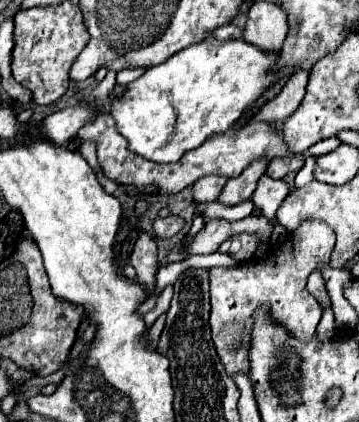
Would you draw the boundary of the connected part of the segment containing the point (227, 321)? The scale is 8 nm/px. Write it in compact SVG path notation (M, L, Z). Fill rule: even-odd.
M304 220L300 228L286 232L278 246L270 246L270 252L262 258L252 258L250 262L240 262L230 268L212 268L210 270L210 328L216 352L230 376L248 374L248 350L252 328L254 328L254 312L260 306L270 310L270 320L280 324L288 334L308 342L316 334L316 326L320 322L320 304L306 290L308 276L318 270L320 264L328 266L330 250L334 248L334 232L328 224L318 220Z

